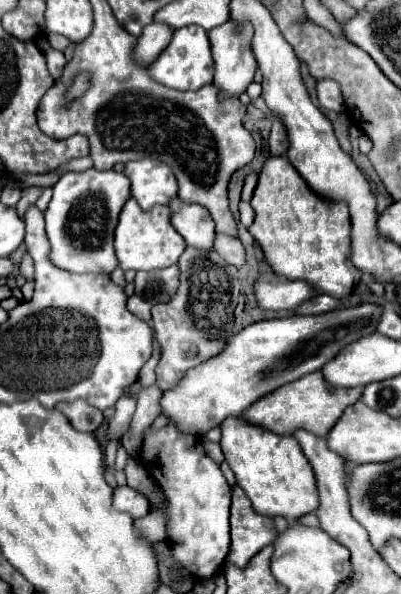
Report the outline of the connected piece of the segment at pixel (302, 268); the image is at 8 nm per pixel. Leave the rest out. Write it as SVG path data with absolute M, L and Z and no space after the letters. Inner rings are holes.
M283 154L265 160L251 206L255 210L255 222L249 232L275 274L291 280L307 280L321 294L335 298L351 294L361 280L361 272L351 264L351 216L347 202L327 202L313 192Z

